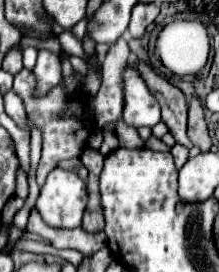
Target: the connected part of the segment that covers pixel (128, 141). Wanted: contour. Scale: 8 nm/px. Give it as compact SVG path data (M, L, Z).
M121 119L117 121L117 139L119 139L119 147L123 149L141 149L143 141L137 135L135 129L131 129L127 123L123 123Z

